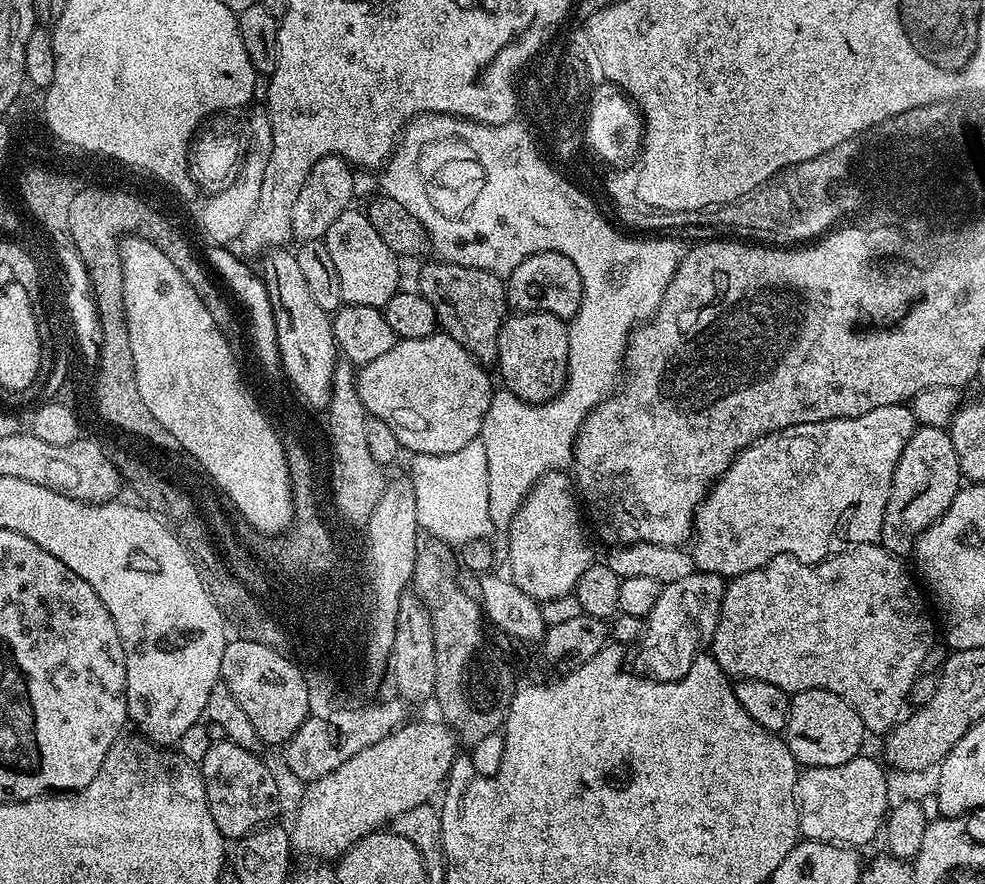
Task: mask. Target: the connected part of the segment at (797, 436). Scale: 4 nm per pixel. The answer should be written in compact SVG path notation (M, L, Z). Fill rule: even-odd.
M903 403L894 406L878 406L878 410L870 410L870 414L862 414L858 418L842 418L841 420L799 424L760 437L759 440L755 440L750 447L745 448L737 456L735 462L712 485L712 491L708 493L705 500L697 508L694 521L694 539L690 544L692 561L695 562L699 571L716 572L722 577L731 578L766 565L775 556L790 556L792 559L799 561L800 564L818 564L839 549L839 542L843 541L845 543L843 545L851 547L877 543L882 530L882 522L885 518L886 502L889 501L890 490L892 489L892 479L898 466L898 458L902 454L906 442L916 433L917 427L911 407L907 403Z

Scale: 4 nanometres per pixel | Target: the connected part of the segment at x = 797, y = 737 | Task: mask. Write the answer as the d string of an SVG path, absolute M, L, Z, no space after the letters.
M815 688L802 690L792 696L786 739L797 765L804 768L842 766L842 762L850 762L855 756L861 755L864 736L866 729L862 718L858 718L852 705L838 694Z

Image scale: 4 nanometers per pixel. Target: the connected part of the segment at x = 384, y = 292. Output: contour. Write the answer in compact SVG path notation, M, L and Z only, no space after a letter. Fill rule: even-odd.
M349 210L338 214L330 230L324 235L324 245L338 270L338 287L342 290L344 303L354 306L374 306L383 310L386 302L401 291L398 255L382 242L381 235L368 221L363 211Z

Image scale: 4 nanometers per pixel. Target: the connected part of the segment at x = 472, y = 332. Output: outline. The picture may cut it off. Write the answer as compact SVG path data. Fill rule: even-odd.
M435 263L421 266L418 291L434 307L437 325L481 363L493 363L498 358L498 334L509 311L505 281L486 270Z

